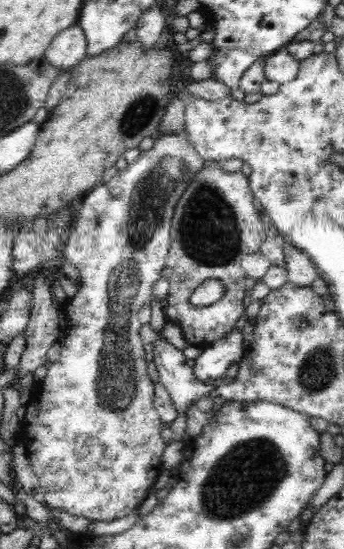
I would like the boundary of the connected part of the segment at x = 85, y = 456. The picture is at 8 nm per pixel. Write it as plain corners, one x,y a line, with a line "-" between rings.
175,130
175,132
162,132
154,136
153,147
145,152
140,152
135,162
130,164
125,170
117,171
106,185
97,184
90,189
87,194
78,202
78,208
75,213
75,222
73,230
69,232
67,244
64,251
64,257
69,267
79,268
79,278
81,279
81,288
67,302
67,308
62,308
62,314
67,314
67,326
69,327
69,338
61,350
59,359
48,364
47,371
42,374
45,379
43,384
36,384
35,398
31,396
30,401
25,405
21,413
23,423
23,444
27,450
27,456
31,461
31,467
42,489
44,490
45,503
50,510
59,508
59,510
73,516
83,517
88,521
111,522
129,516
137,511
140,504
153,493
153,487
158,482
162,467
162,454
165,449
165,442
161,438
161,427
163,421
153,406
153,384
154,381
147,373
147,364
145,361
145,349
143,349
143,340
139,335
142,326
138,319
138,312
143,304
151,301
151,286
157,282
161,270
166,267
170,246
170,230
172,227
172,218
174,208
178,200
183,196
185,189
189,186
193,177
201,172
205,166
205,160
194,150
194,146
186,138
186,130

